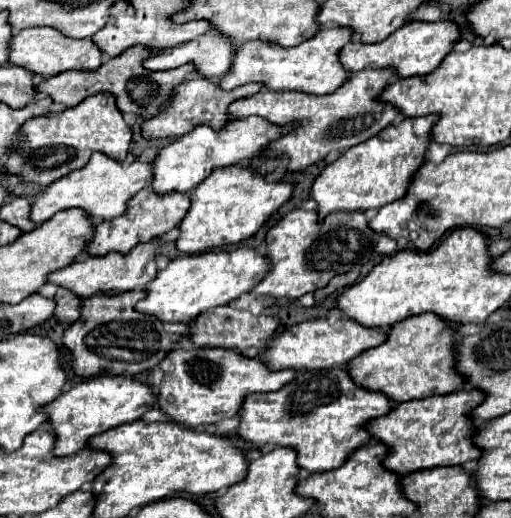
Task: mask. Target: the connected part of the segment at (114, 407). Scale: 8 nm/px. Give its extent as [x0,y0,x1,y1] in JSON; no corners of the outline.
[45,373,157,457]

